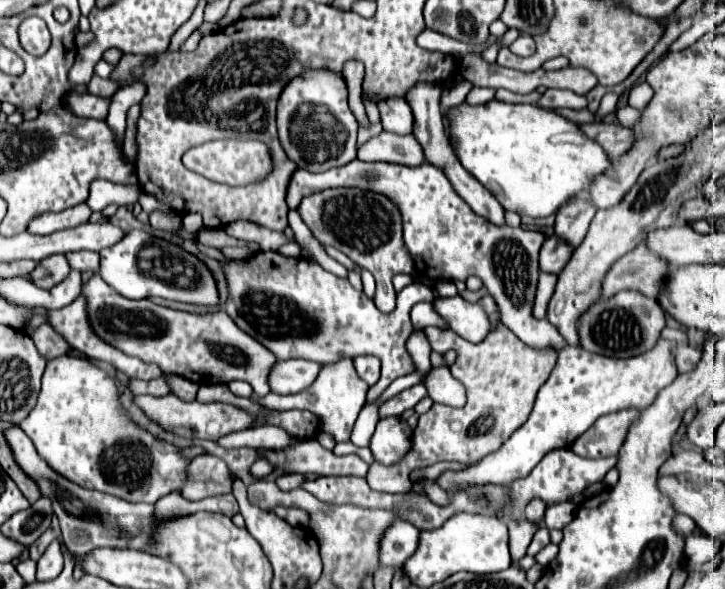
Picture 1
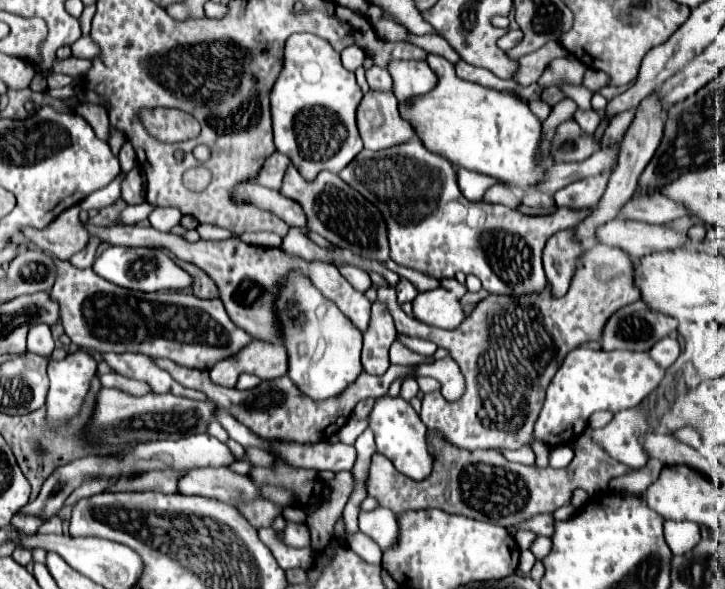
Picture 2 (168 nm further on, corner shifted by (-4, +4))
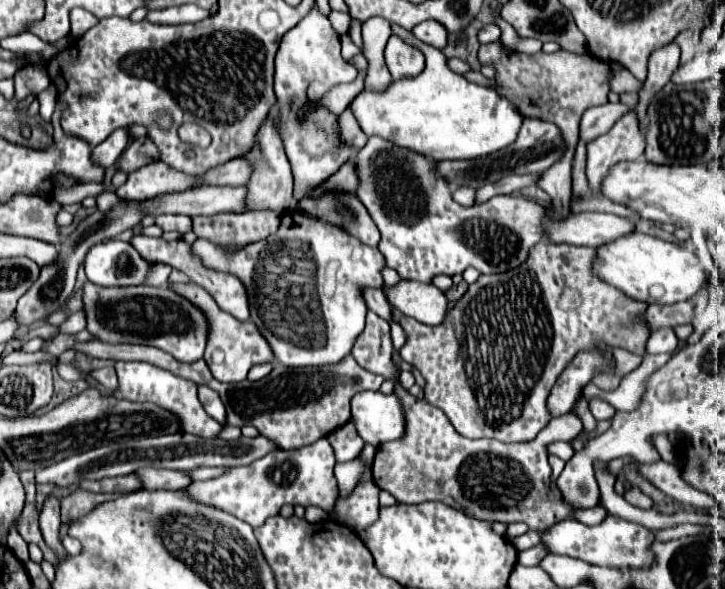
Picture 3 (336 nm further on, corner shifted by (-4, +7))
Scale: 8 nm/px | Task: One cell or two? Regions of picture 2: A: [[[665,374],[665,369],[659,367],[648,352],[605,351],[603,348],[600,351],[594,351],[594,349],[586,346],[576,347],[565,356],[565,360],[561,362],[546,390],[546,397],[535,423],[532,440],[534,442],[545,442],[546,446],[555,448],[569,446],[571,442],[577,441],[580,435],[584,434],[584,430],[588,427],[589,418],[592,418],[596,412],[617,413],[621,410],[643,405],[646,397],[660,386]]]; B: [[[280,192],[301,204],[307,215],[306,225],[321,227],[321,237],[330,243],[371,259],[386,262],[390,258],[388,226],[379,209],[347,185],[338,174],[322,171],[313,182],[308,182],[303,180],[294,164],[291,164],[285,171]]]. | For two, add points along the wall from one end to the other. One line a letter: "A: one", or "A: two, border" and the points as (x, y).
A: one
B: one

